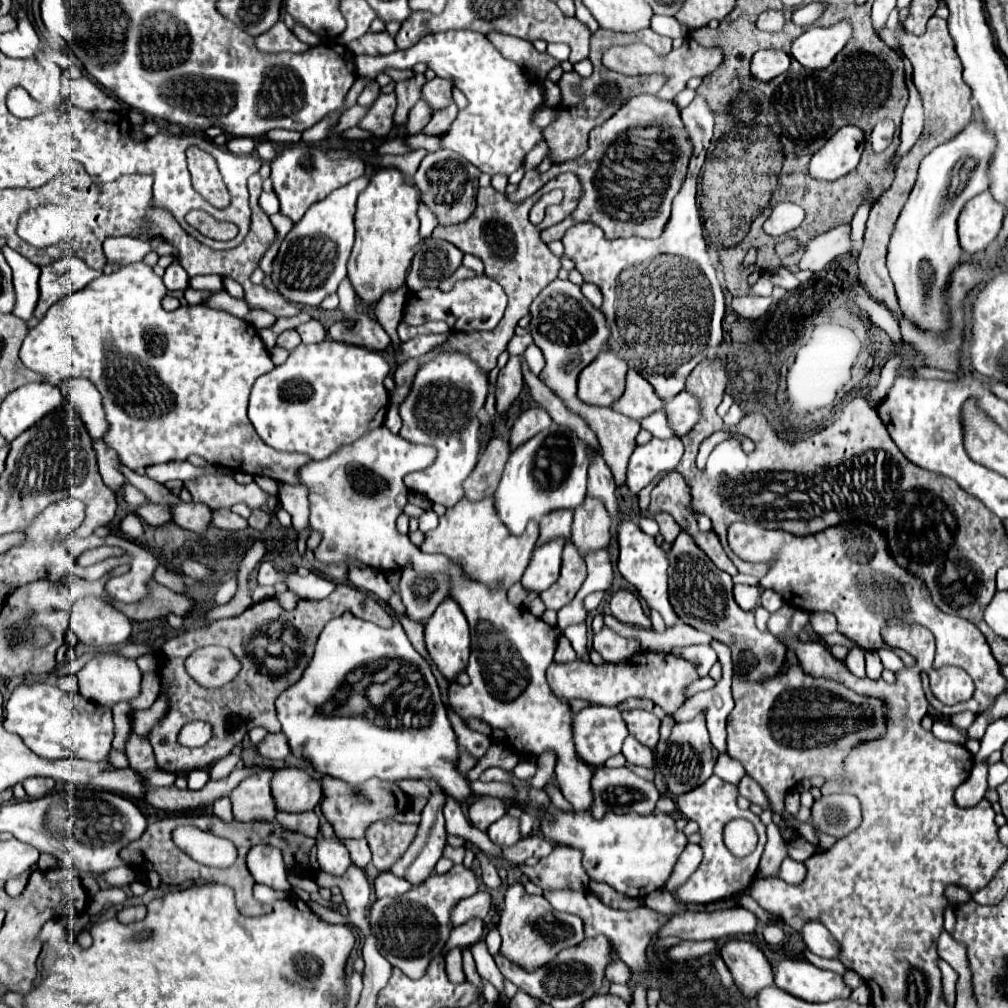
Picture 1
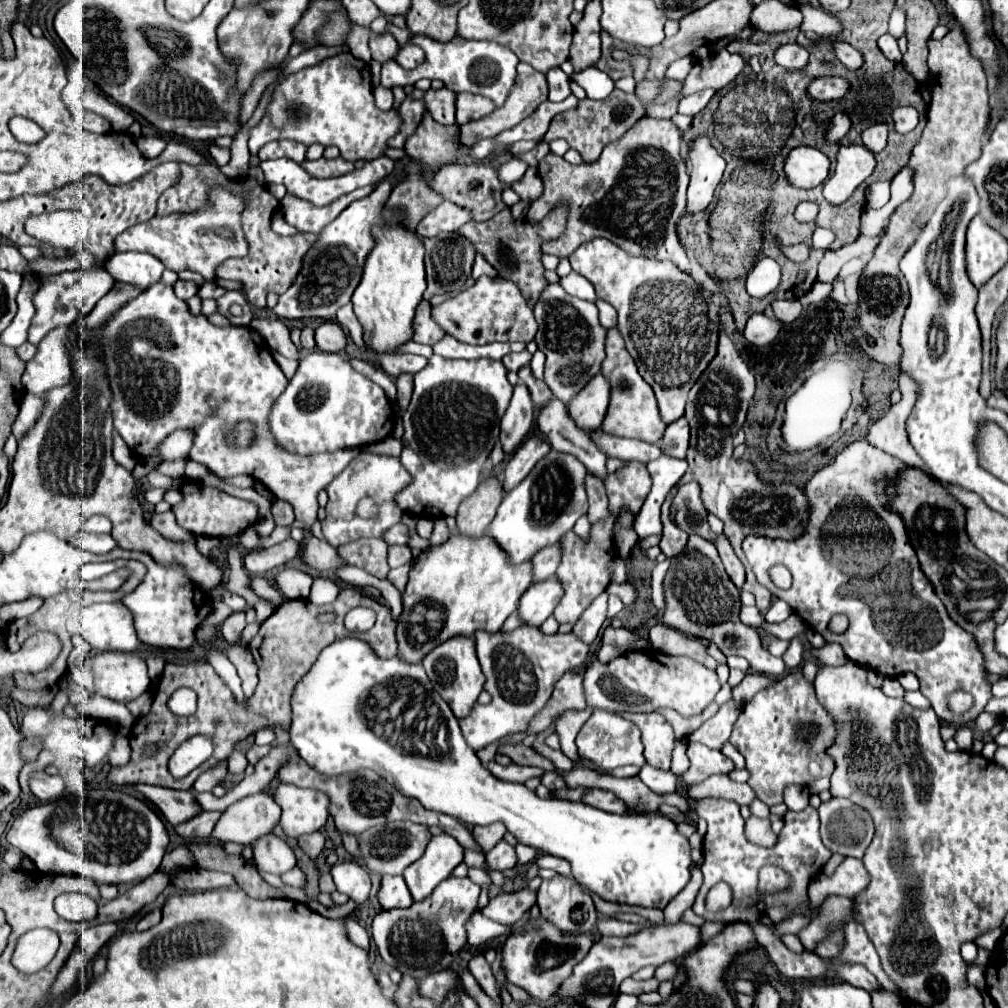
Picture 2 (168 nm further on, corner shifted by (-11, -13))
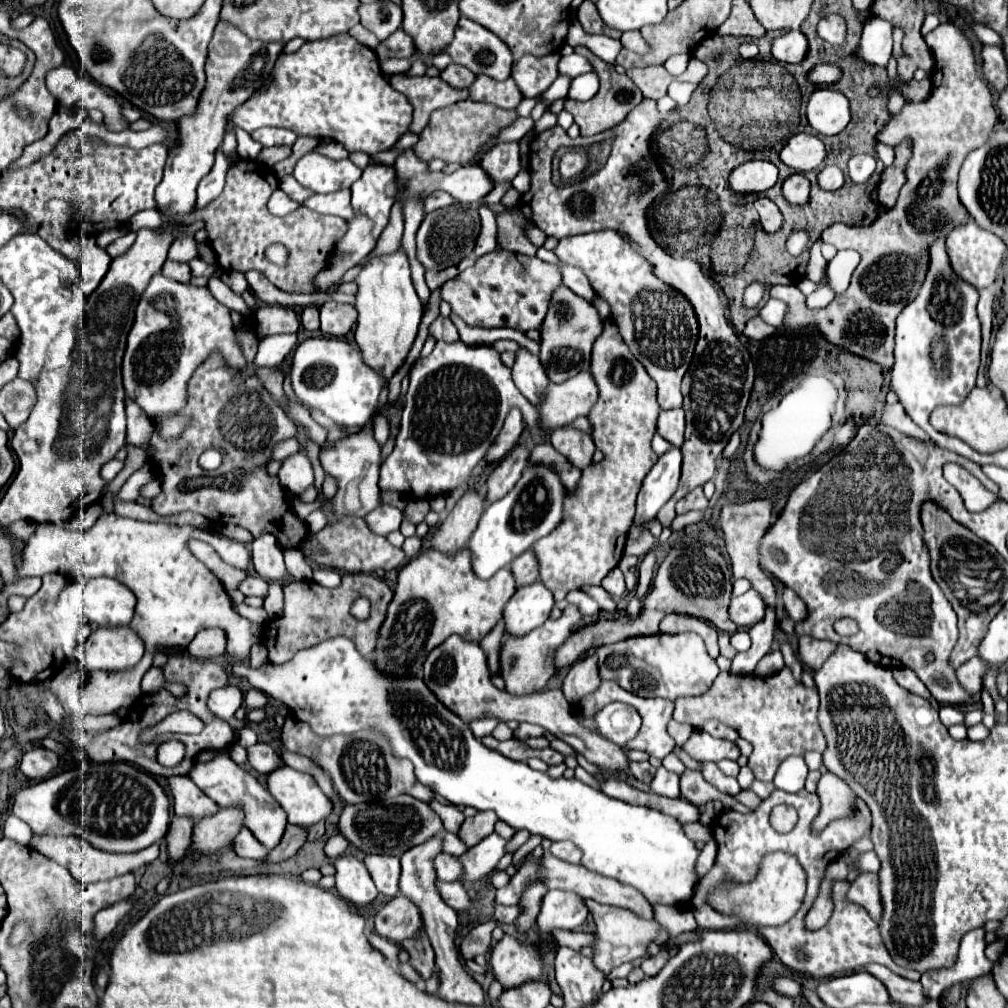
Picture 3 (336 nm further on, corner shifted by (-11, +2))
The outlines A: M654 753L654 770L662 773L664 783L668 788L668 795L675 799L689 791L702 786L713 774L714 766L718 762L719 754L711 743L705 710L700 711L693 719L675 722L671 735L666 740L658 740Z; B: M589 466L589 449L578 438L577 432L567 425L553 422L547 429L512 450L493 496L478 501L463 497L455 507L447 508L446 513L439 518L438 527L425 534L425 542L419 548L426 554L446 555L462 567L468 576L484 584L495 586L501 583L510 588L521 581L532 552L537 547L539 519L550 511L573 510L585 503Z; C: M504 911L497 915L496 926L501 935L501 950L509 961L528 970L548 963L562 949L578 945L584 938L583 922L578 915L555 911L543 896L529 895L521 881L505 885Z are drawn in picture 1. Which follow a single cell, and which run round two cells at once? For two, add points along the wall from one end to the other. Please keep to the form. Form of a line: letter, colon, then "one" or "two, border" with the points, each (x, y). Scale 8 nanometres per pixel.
A: one
B: two, border (493, 495), (494, 505), (499, 518), (514, 534), (520, 534), (531, 519), (537, 521)
C: one

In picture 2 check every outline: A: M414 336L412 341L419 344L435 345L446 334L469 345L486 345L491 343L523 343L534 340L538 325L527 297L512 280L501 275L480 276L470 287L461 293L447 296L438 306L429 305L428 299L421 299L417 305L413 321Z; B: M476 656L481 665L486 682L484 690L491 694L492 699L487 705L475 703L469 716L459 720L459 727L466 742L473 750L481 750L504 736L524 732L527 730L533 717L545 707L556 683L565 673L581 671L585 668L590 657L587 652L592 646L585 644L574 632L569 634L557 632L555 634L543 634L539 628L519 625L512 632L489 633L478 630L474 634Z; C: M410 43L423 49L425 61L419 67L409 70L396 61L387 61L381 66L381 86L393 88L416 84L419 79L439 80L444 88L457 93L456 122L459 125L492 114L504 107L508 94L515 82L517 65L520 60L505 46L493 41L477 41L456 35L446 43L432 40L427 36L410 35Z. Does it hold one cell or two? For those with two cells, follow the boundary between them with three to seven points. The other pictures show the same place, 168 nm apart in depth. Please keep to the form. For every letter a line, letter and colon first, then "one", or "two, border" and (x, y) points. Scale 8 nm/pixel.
A: two, border (432, 307), (431, 317), (446, 333)
B: one
C: two, border (457, 94), (460, 91), (471, 91), (485, 95), (494, 103), (496, 108)

